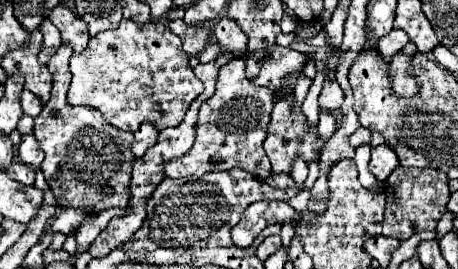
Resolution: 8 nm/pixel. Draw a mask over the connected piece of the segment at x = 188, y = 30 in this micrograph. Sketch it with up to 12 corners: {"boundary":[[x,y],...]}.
{"boundary":[[181,19],[169,29],[181,37],[189,55],[199,55],[207,47],[211,27],[189,27]]}

